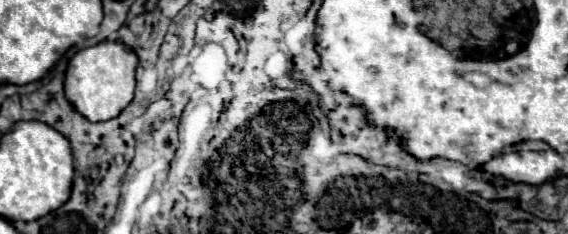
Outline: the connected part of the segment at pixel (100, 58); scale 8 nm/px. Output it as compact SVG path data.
M101 42L97 46L77 52L67 66L65 96L73 108L89 122L103 122L117 118L119 112L133 100L135 68L139 60L135 52L123 42Z

